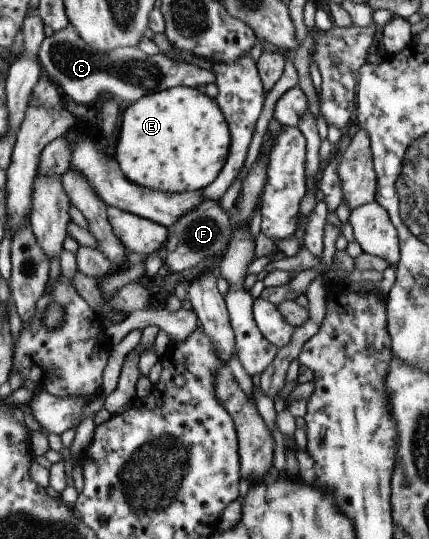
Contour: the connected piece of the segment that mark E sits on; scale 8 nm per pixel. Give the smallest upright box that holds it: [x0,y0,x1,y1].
[110,87,230,193]

